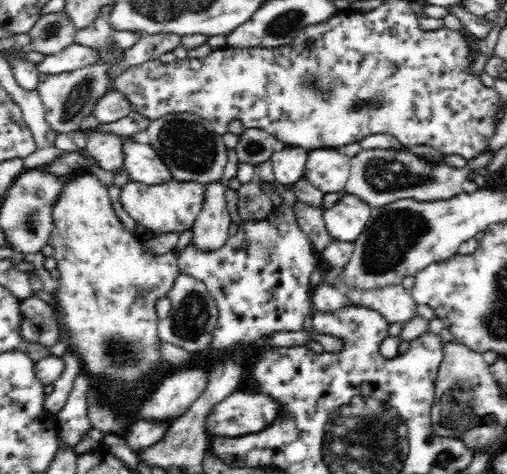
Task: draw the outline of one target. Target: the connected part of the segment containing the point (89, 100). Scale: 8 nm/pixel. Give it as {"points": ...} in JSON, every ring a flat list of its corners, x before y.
{"points":[[115,29,108,36,105,46,96,49,96,53,98,53,96,62,92,62,84,68,47,75,43,82,38,83,37,89,46,110,46,122,56,135,63,137,66,132,73,133,73,131,79,130,82,118,93,114,93,108,98,99,110,90,112,80,114,80,111,76,111,68,123,59,127,50,117,46,114,41,114,31]]}

